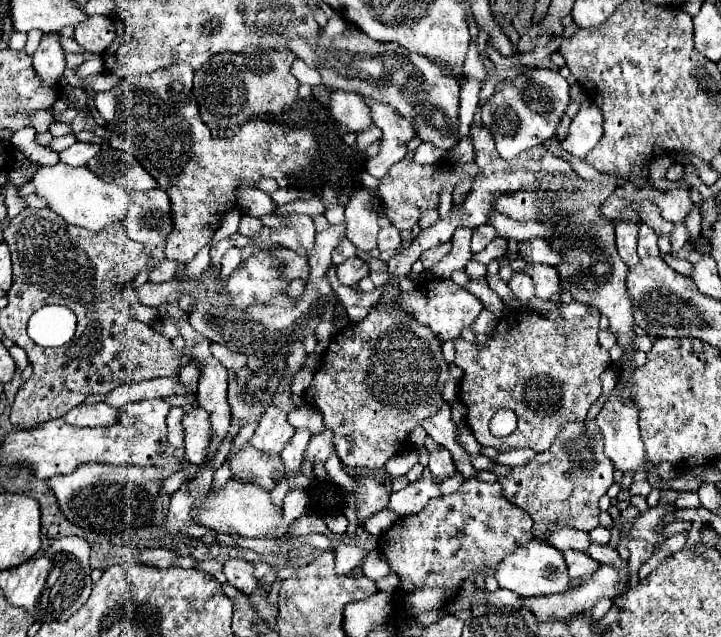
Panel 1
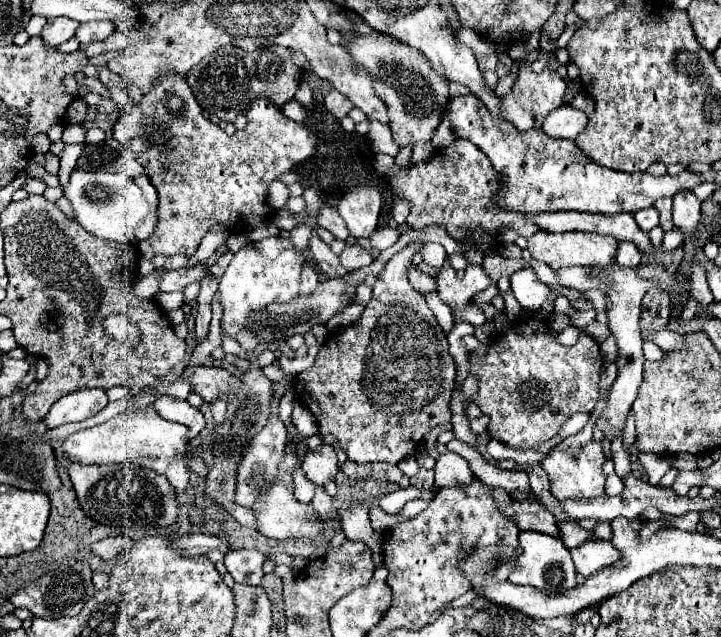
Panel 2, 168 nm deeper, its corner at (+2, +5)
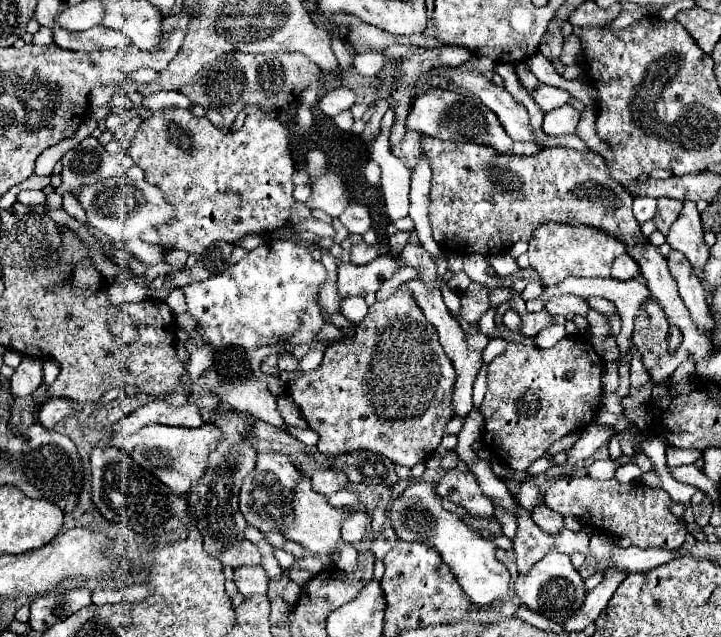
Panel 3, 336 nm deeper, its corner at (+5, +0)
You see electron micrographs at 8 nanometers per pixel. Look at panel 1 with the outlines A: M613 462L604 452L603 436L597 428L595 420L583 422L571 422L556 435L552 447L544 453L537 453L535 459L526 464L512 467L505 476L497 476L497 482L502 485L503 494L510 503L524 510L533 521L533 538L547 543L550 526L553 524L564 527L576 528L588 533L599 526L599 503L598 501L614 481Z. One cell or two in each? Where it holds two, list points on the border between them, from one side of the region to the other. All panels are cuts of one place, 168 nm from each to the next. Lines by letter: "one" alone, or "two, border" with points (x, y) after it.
A: one

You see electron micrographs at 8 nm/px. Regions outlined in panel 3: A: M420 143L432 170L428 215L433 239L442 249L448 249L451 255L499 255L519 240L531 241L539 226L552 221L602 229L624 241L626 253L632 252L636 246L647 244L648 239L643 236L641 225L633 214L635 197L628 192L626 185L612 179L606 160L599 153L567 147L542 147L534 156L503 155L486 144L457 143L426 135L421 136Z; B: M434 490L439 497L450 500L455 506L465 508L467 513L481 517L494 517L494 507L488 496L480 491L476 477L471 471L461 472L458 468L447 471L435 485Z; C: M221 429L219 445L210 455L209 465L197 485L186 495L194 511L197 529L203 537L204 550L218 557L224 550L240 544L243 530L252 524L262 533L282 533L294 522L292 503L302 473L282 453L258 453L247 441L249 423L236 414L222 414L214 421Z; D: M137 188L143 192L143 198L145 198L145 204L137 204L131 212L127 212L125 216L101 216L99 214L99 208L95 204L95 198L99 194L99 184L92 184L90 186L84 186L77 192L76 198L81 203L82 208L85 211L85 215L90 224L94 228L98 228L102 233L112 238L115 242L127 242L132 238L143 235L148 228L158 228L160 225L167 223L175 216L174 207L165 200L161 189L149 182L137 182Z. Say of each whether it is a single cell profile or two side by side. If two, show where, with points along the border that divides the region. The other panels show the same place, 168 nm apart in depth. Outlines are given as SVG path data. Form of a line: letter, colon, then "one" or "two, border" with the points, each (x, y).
A: one
B: one
C: two, border (257, 452), (255, 465), (243, 479), (238, 491), (238, 508), (248, 523)
D: one

